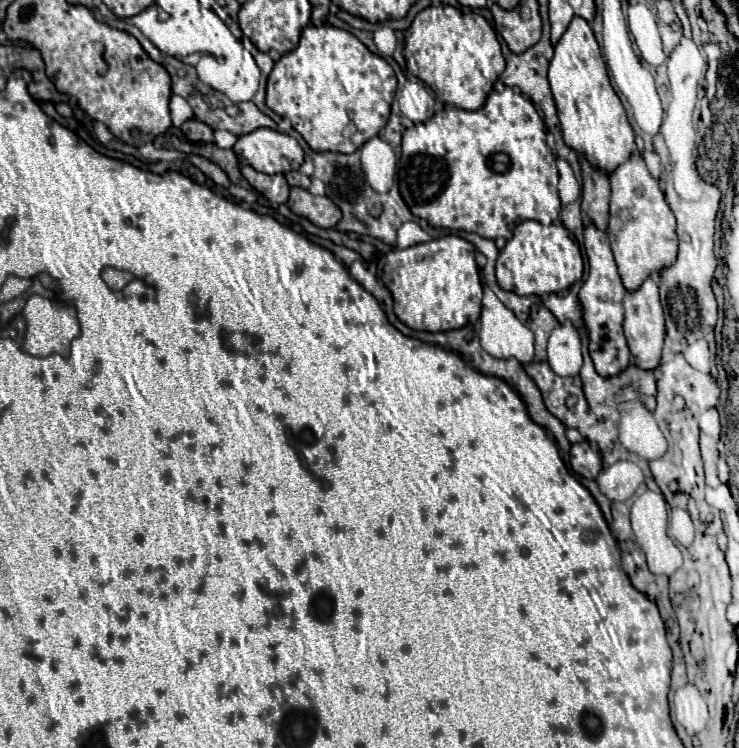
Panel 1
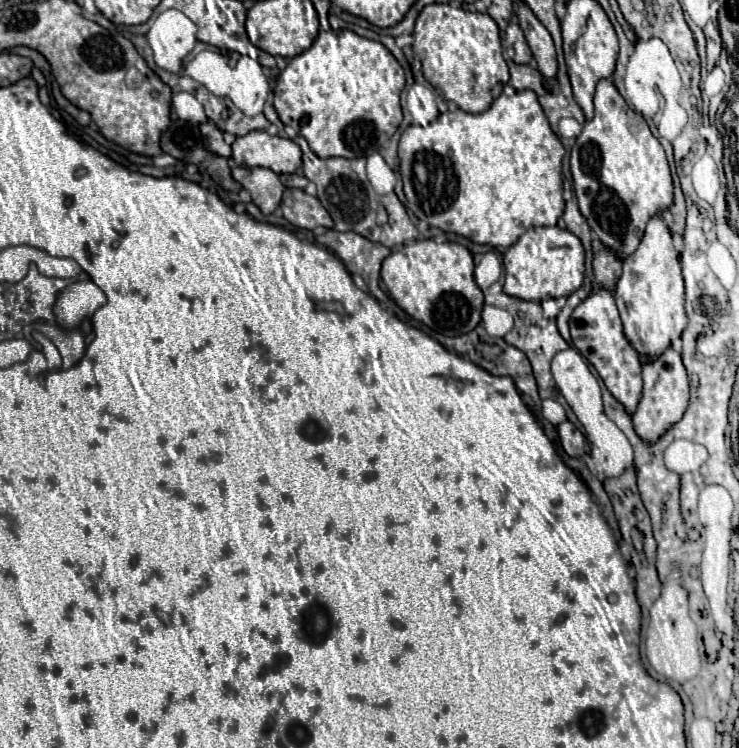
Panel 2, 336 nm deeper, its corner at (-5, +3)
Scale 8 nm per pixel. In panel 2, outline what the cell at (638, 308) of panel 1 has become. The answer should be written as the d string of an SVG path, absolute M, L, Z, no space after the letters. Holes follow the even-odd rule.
M668 347L660 357L648 359L642 363L642 377L644 377L644 391L642 399L632 413L634 429L644 441L656 441L670 425L680 421L688 405L688 377L678 351Z

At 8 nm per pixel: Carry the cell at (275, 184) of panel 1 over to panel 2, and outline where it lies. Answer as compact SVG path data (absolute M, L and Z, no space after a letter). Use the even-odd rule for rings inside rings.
M234 167L232 177L252 195L254 205L260 207L262 213L274 213L282 201L284 185L280 183L278 175L270 169L244 169Z

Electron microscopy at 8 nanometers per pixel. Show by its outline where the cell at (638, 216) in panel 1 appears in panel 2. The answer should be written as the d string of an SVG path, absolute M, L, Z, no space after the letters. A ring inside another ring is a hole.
M652 217L652 221L648 221L636 253L624 259L614 297L624 323L624 335L638 351L640 361L646 361L646 357L658 357L684 331L688 323L684 313L684 279L670 229L662 217Z

